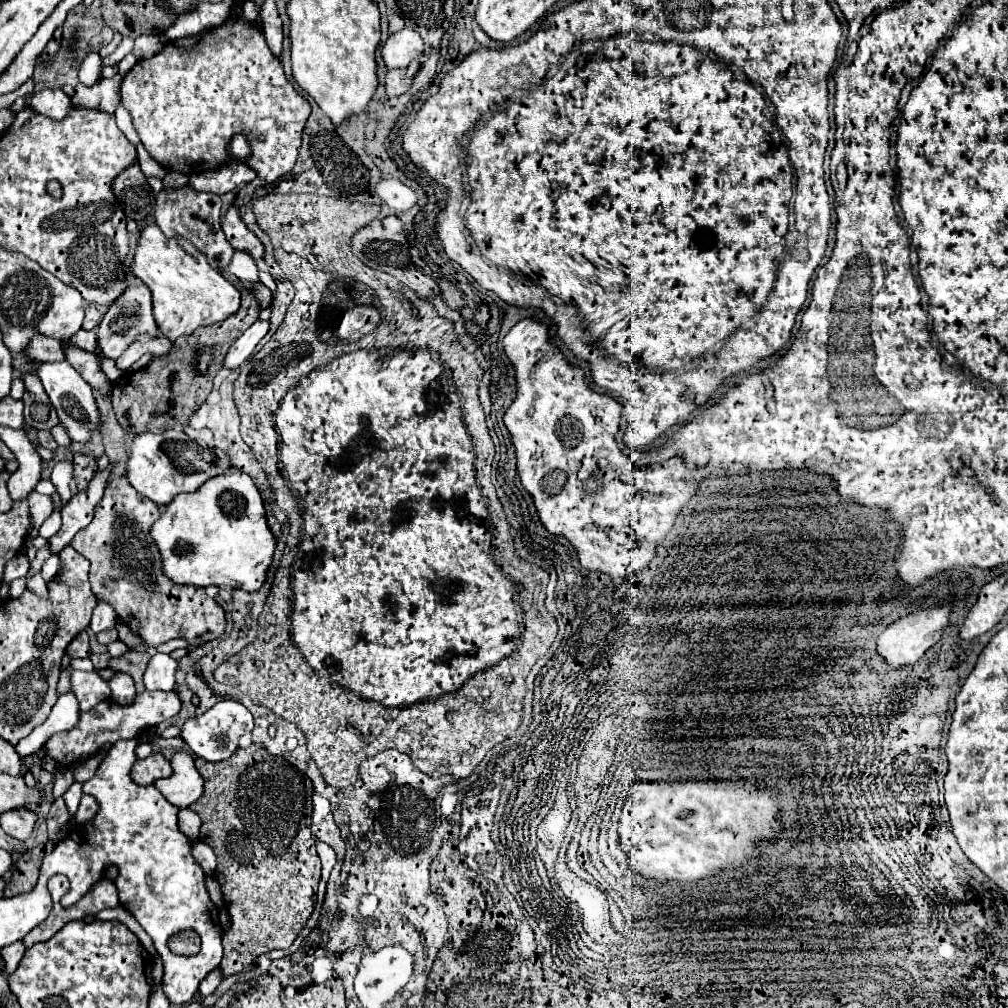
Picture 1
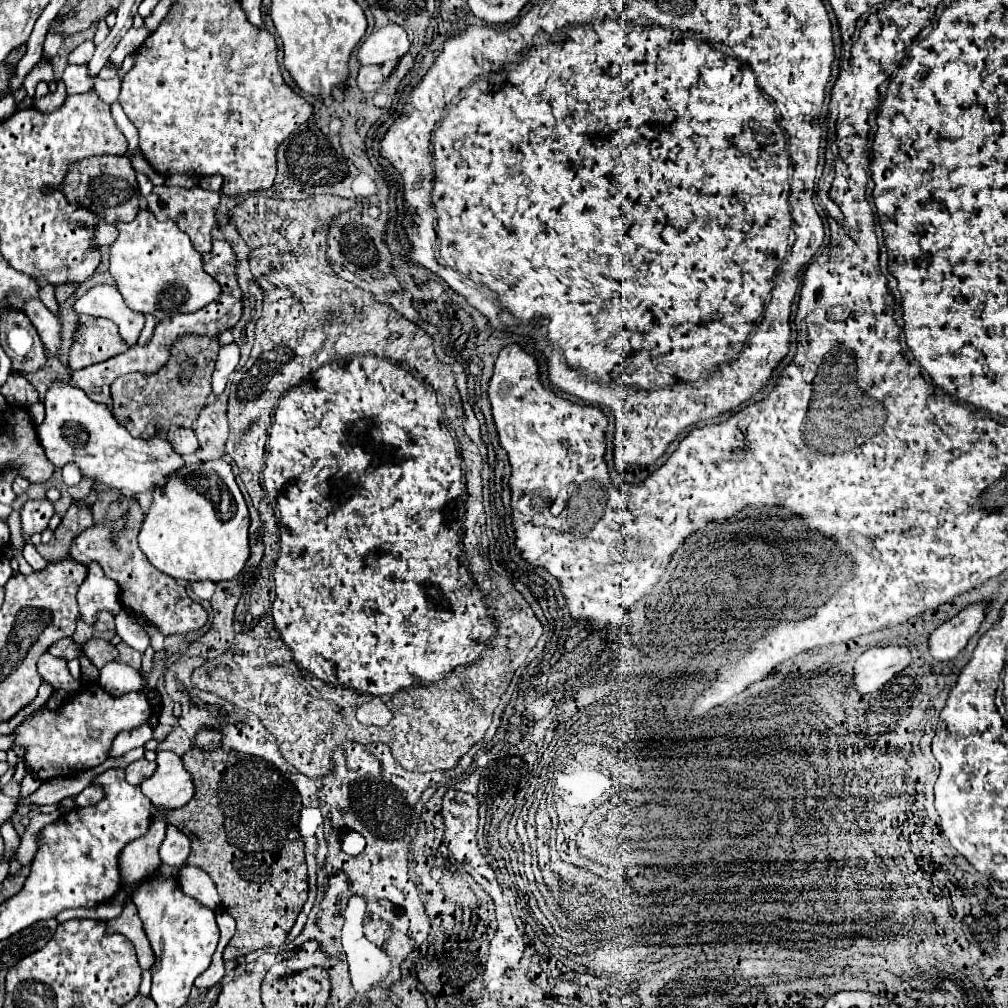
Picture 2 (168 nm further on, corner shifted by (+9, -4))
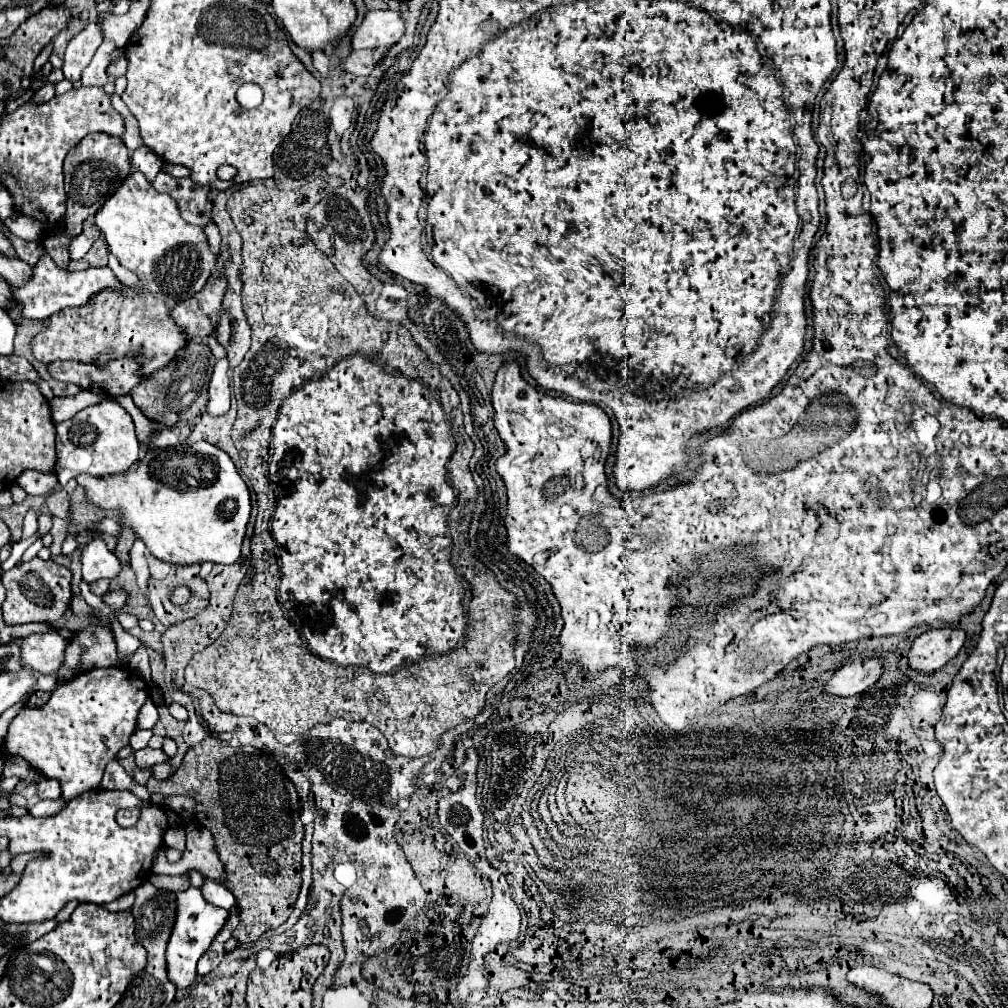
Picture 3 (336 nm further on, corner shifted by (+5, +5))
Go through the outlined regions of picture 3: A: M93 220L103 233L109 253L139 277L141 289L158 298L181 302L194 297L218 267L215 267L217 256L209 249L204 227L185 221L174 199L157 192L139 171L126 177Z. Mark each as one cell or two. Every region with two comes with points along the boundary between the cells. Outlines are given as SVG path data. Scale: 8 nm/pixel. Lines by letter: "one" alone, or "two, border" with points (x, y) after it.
A: one

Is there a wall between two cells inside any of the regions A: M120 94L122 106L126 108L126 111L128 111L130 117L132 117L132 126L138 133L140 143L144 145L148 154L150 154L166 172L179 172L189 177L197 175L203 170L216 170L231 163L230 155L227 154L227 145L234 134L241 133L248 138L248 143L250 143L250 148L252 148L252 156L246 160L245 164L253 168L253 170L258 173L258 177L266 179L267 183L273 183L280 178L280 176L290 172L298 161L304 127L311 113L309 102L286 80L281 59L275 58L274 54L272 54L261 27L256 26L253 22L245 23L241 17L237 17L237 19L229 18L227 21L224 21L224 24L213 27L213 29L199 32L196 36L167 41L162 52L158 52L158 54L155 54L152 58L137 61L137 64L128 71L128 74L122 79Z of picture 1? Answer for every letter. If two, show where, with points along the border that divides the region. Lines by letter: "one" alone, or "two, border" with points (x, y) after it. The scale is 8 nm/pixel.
A: one

